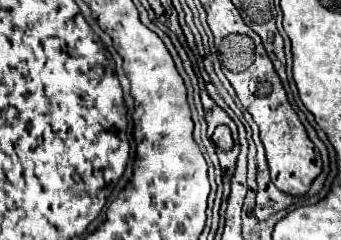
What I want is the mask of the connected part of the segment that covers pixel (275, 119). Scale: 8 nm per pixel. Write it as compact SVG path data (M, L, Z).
M269 65L269 77L259 77L263 75L263 71L255 75L251 69L245 69L241 73L233 73L225 69L225 75L231 81L239 101L251 113L253 121L261 129L261 141L265 145L269 173L275 187L287 195L307 193L313 179L321 173L321 155L319 155L319 149L313 145L313 141L307 137L307 131L301 125L291 103L287 101L287 93L273 65Z

